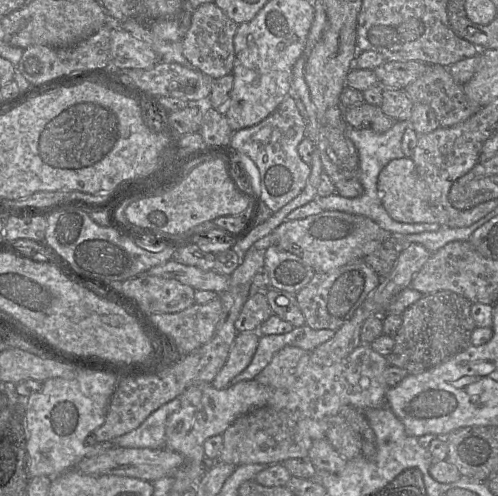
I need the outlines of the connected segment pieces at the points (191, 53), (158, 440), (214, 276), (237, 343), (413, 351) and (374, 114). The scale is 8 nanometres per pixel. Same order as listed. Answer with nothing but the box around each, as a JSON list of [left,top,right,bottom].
[[183,2,238,79],[113,398,180,448],[143,259,229,294],[211,330,259,389],[386,291,476,374],[344,103,396,133]]

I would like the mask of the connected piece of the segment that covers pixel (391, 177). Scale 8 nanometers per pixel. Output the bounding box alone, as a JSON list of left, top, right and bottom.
[377,157,436,223]

